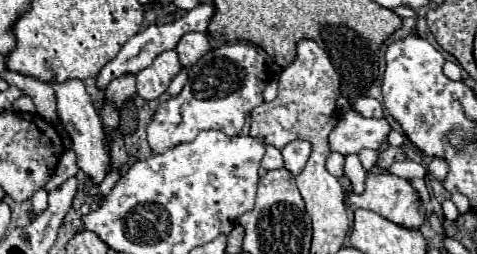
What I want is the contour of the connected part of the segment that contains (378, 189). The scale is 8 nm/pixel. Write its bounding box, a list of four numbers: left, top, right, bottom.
[347,172,427,230]

